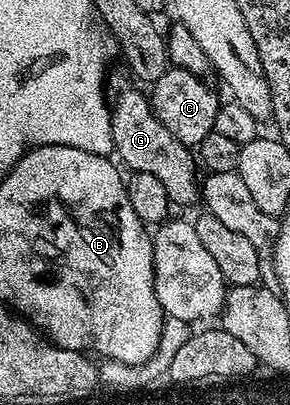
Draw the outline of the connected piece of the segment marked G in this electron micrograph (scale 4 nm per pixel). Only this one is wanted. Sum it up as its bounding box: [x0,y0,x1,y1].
[111,89,201,206]

